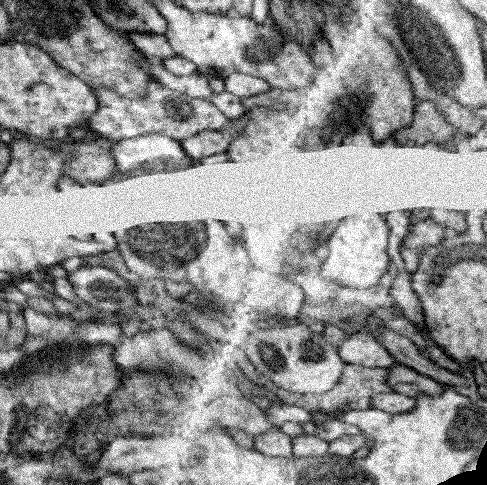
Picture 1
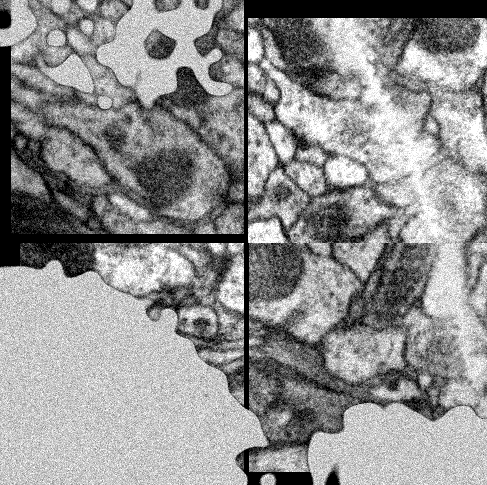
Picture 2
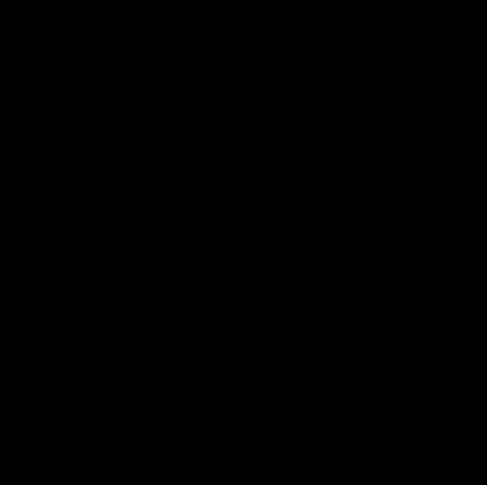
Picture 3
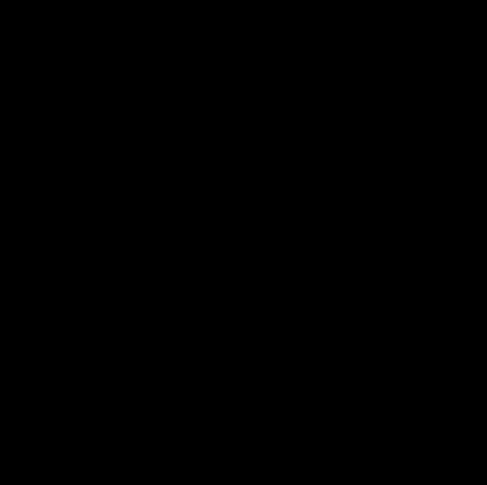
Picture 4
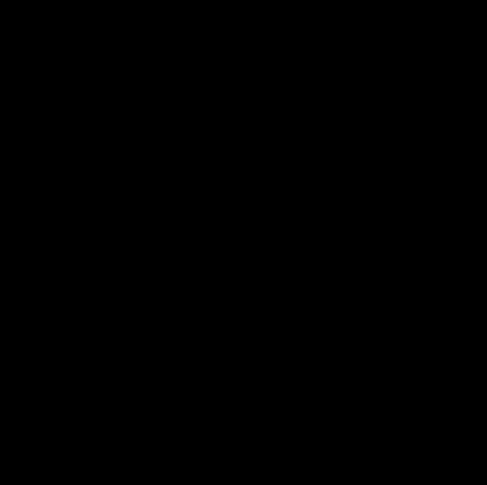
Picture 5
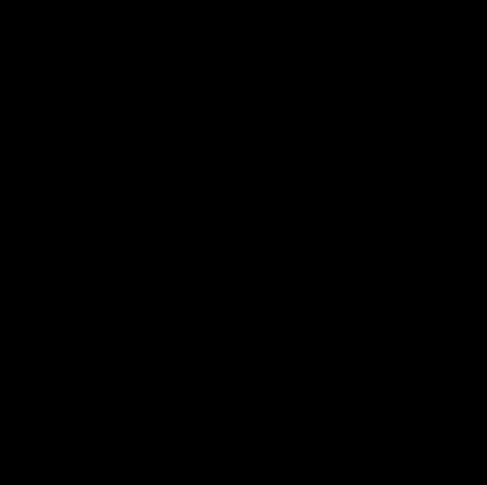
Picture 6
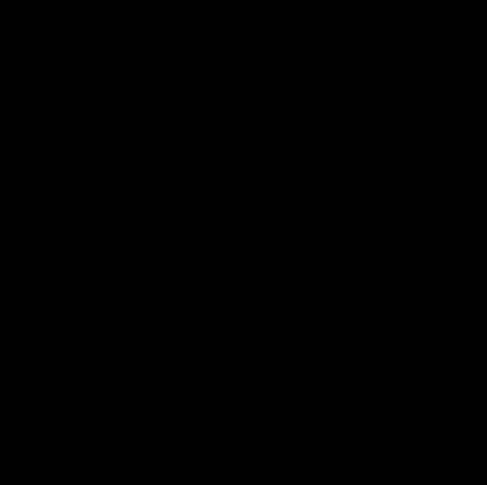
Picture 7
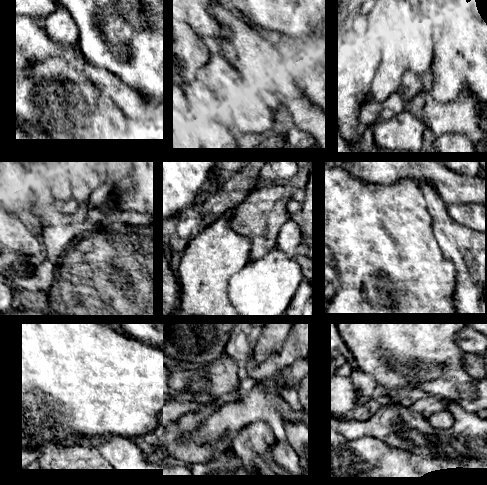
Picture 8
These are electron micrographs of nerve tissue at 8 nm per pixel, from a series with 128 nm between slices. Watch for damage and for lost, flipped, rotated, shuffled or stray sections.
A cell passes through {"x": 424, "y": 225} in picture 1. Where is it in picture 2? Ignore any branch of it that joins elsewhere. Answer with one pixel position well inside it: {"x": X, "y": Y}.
{"x": 485, "y": 243}

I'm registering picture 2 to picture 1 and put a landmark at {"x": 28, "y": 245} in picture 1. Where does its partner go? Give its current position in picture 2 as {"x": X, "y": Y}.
{"x": 156, "y": 279}

